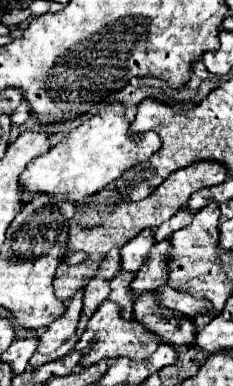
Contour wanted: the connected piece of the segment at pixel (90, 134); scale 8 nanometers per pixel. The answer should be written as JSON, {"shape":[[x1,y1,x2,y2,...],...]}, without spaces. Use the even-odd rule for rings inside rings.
{"shape":[[121,103,107,105,107,109,101,115,95,115,87,123,79,125,75,131,65,135,55,147,51,147,45,155,31,161,23,171,19,183,23,189,23,205,31,201,29,195,39,193,59,197,59,201,79,203,85,195,93,195,105,189,135,163,147,161,151,153,159,151,161,141,153,131,143,135,129,133,129,121,125,121,123,111,125,105]]}

